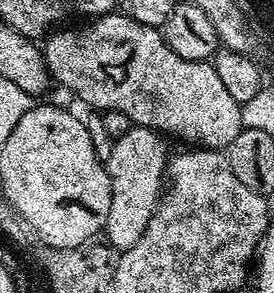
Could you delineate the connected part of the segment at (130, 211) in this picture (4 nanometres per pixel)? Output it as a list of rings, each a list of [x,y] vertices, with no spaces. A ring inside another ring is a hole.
[[[131,125],[124,137],[114,141],[112,153],[104,160],[112,185],[112,206],[108,208],[104,239],[119,252],[128,250],[136,245],[136,241],[140,241],[164,194],[164,180],[168,175],[165,142],[167,140],[159,132]]]

